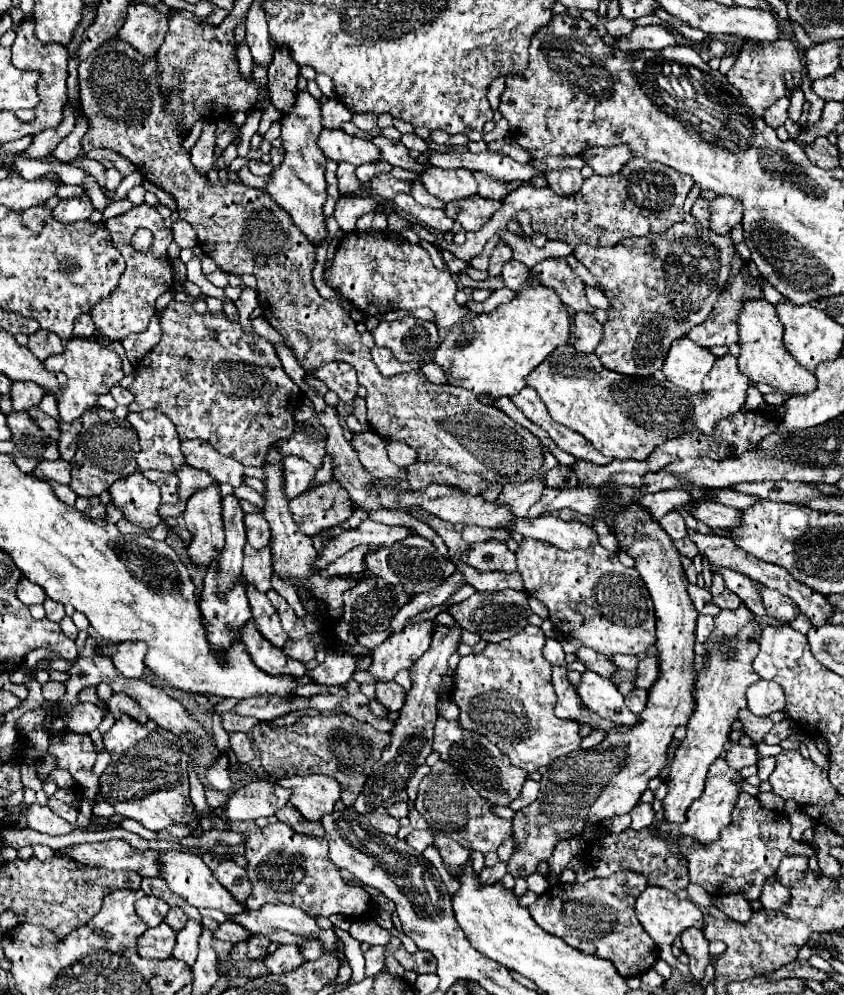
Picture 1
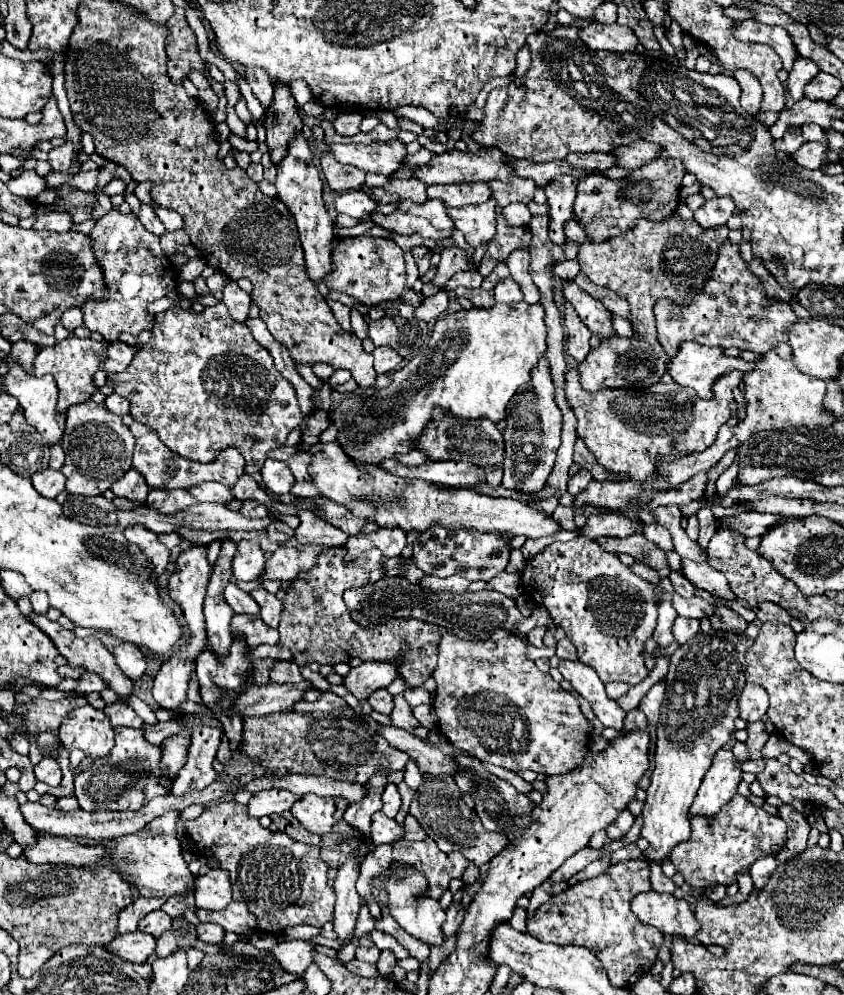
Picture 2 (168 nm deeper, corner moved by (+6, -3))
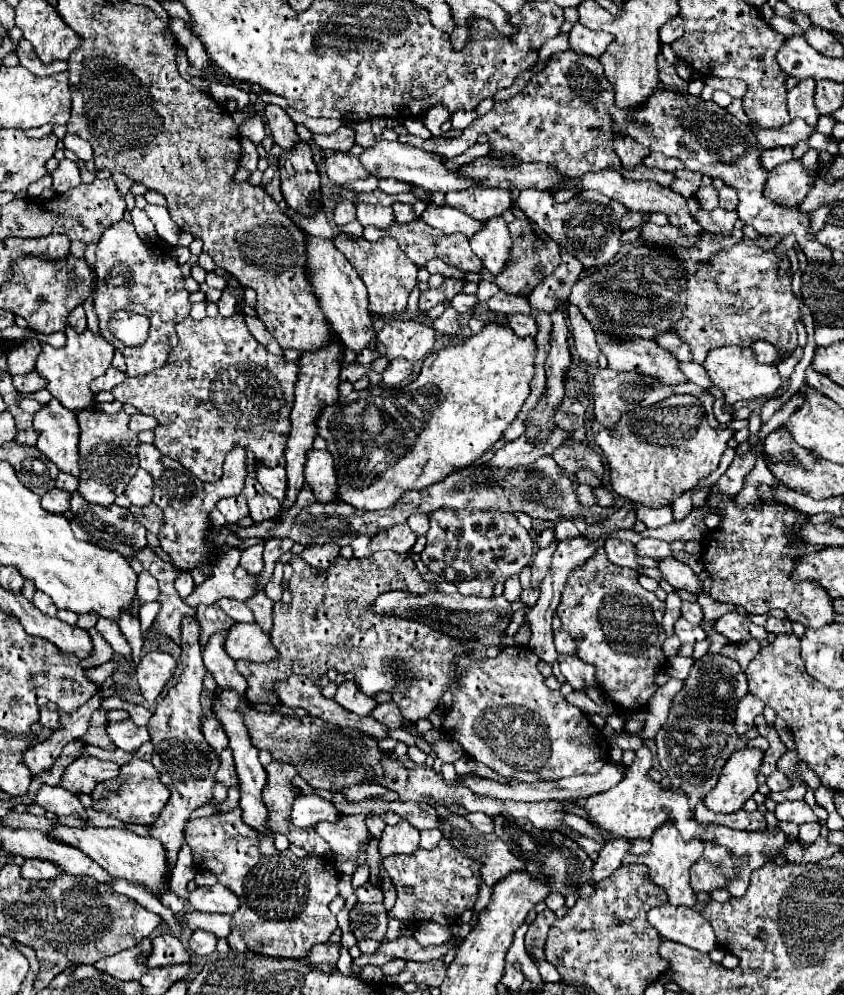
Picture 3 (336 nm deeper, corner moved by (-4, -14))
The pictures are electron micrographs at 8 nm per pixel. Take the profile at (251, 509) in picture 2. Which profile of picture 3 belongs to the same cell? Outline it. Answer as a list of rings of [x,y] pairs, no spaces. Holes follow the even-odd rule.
[[[260,493],[248,499],[248,507],[250,507],[250,517],[254,519],[254,523],[274,519],[280,513],[280,501],[272,499],[272,495],[268,493]]]

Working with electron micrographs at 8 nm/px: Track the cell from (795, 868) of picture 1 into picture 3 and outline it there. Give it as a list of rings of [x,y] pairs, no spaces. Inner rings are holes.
[[[820,823],[800,825],[800,839],[804,839],[804,843],[812,843],[812,839],[816,839],[818,835],[820,835]]]

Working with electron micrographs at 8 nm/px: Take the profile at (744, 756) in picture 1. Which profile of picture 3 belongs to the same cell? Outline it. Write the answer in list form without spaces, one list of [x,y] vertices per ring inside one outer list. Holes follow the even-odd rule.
[[[774,771],[768,777],[768,787],[770,787],[770,791],[788,791],[790,789],[790,781],[782,771]]]

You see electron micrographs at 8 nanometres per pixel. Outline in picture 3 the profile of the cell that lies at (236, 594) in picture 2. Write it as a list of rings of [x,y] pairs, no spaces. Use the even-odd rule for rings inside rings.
[[[218,599],[218,607],[232,619],[236,619],[238,623],[254,623],[254,617],[252,617],[252,611],[242,603],[242,601],[236,601],[236,599]]]

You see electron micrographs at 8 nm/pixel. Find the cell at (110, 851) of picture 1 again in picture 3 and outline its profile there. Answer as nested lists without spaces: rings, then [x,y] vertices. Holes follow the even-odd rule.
[[[24,859],[24,863],[20,865],[20,873],[24,879],[52,879],[60,875],[60,871],[52,867],[52,863],[44,863],[40,859]]]

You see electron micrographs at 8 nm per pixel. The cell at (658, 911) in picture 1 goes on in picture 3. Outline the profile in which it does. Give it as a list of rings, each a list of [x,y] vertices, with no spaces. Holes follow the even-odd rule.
[[[660,905],[648,911],[648,921],[658,929],[658,933],[674,943],[682,943],[700,953],[710,953],[718,947],[716,935],[710,923],[694,909],[684,905]]]

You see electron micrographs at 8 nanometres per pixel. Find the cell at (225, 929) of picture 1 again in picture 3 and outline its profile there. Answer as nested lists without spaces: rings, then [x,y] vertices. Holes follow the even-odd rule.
[[[194,931],[188,939],[188,949],[192,949],[196,955],[210,955],[216,951],[216,935],[208,931]]]

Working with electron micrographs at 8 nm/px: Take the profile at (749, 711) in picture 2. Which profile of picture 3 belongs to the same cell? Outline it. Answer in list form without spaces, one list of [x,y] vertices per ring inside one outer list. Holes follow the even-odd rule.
[[[746,693],[742,699],[738,699],[734,709],[734,729],[738,735],[744,735],[754,727],[754,717],[764,711],[764,703],[756,699],[754,695]]]

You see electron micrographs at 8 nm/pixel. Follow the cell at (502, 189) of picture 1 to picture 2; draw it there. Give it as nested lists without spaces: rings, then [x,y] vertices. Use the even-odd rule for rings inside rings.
[[[508,178],[508,180],[492,180],[488,182],[492,188],[492,198],[498,202],[500,208],[512,204],[512,202],[524,202],[528,204],[534,198],[534,180],[522,180],[522,178]]]

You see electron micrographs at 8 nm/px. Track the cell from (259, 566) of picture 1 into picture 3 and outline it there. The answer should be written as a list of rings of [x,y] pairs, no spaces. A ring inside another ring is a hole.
[[[260,543],[242,549],[240,551],[240,567],[244,567],[250,575],[258,575],[262,571],[262,567],[264,567],[262,551],[264,551],[264,547]]]

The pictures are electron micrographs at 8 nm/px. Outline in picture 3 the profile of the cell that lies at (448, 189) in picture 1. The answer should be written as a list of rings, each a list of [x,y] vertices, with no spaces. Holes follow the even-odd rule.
[[[470,187],[468,191],[454,191],[446,195],[446,205],[464,211],[472,219],[488,221],[512,207],[508,189],[500,187]]]

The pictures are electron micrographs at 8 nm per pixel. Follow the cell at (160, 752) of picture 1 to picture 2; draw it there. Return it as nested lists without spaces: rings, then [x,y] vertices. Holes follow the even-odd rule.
[[[114,728],[116,744],[114,748],[102,758],[96,760],[94,766],[78,774],[74,780],[74,796],[80,802],[80,808],[86,812],[98,812],[98,810],[140,810],[144,804],[148,804],[156,796],[166,796],[170,790],[162,786],[162,774],[156,776],[152,770],[160,770],[160,758],[162,758],[162,746],[150,744],[144,738],[144,730],[134,728]]]

